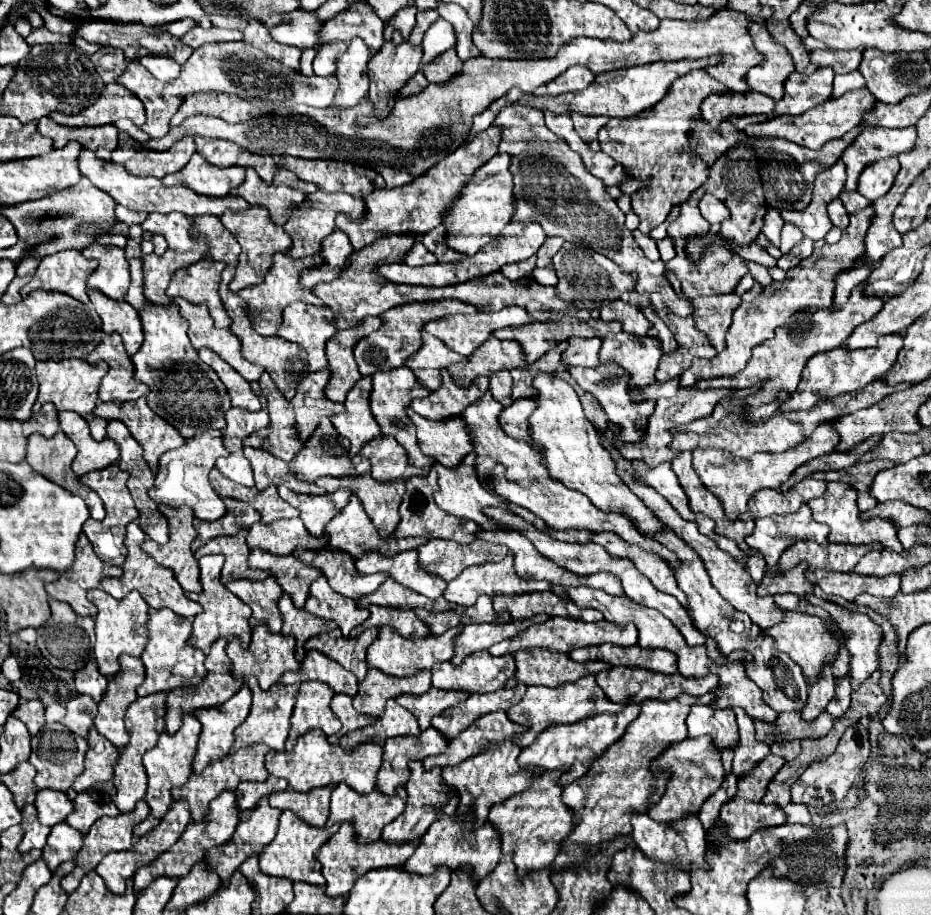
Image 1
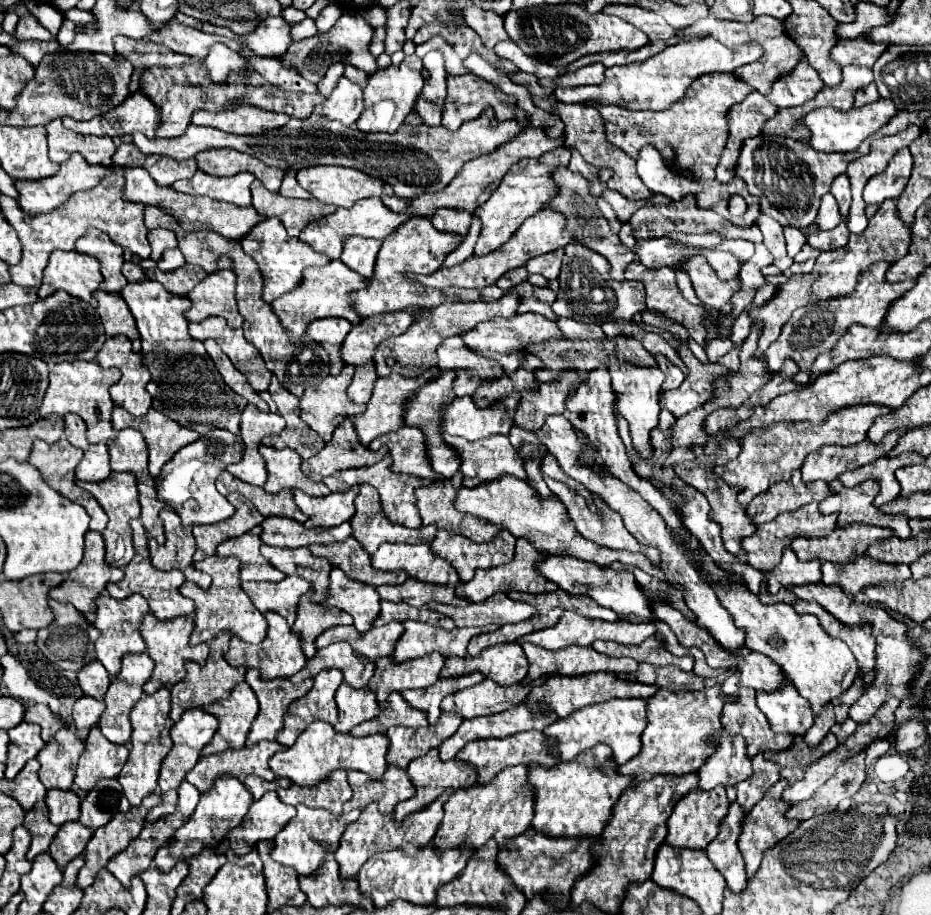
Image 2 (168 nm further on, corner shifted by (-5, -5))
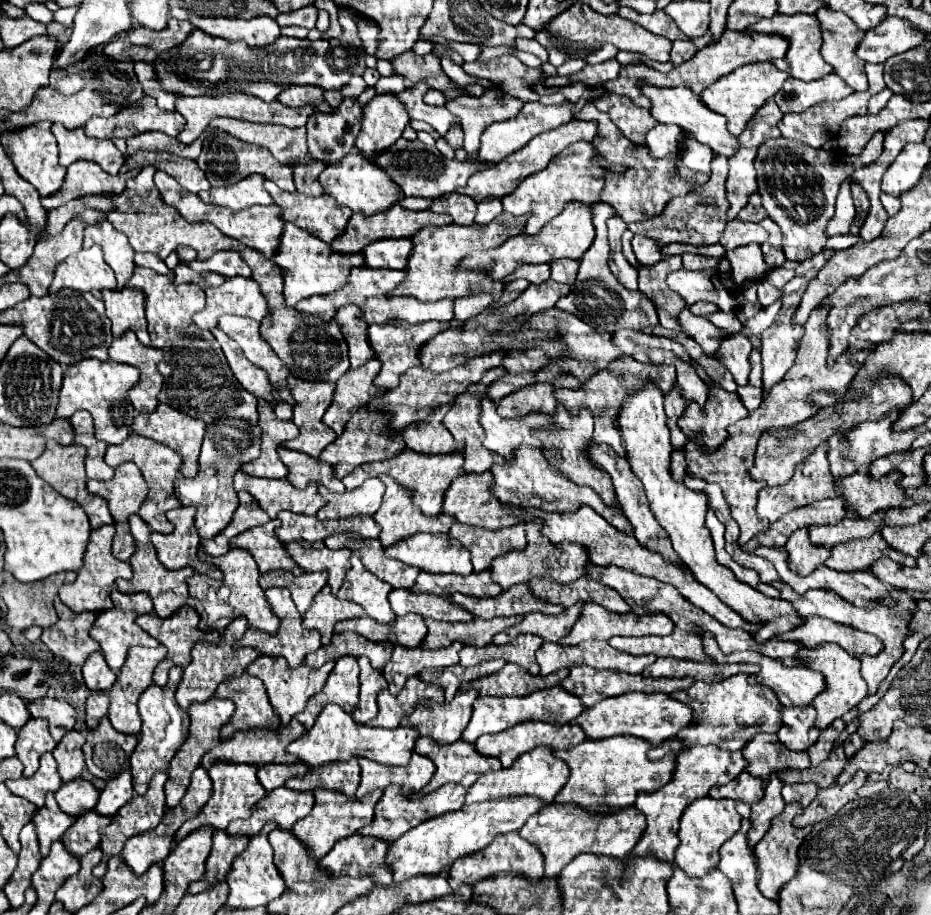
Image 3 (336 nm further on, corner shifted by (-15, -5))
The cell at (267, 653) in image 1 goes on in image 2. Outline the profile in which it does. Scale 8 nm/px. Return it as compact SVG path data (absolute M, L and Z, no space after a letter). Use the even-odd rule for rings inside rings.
M265 612L265 618L269 622L269 630L267 630L265 640L261 644L249 644L249 642L243 642L237 636L233 636L229 652L225 654L225 660L229 664L233 664L233 666L257 668L265 680L289 678L295 672L299 672L305 666L305 662L307 662L307 656L301 650L301 636L293 634L289 624L285 622L285 618L277 616L277 612Z

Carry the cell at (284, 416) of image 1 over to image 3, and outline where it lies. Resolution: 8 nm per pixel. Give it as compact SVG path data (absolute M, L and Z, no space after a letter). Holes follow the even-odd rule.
M289 376L287 378L289 382L289 388L291 388L291 394L293 394L293 422L297 424L299 428L299 436L293 438L293 440L287 440L283 442L285 448L289 450L297 450L297 452L305 452L313 458L319 458L319 454L331 444L335 442L335 432L331 428L327 428L323 422L321 422L321 416L323 412L327 410L327 406L331 404L331 396L333 396L333 390L335 390L335 384L333 382L307 382L307 380L299 380L295 376Z

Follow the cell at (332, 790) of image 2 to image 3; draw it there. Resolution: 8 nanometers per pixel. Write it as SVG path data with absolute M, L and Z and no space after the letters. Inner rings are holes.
M357 760L323 764L319 768L311 768L303 778L287 780L285 786L297 792L313 792L315 788L327 788L355 798L355 790L359 786L359 772L361 770Z

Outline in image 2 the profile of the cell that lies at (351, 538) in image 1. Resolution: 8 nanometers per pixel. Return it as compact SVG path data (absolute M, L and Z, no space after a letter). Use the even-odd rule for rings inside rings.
M369 484L359 486L355 508L357 512L351 520L353 538L359 540L361 546L369 554L373 554L379 548L379 544L383 542L421 544L421 542L431 542L435 538L437 526L421 526L417 530L411 530L411 528L391 522L383 512L379 492Z

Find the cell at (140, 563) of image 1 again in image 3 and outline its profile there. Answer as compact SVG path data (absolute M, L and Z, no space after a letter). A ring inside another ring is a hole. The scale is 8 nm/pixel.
M133 514L129 524L131 524L131 534L135 536L135 542L137 542L137 550L129 560L129 564L133 568L133 578L131 580L117 580L117 588L123 594L147 592L153 600L157 616L169 618L169 616L173 616L175 610L179 610L191 602L191 596L187 590L187 578L193 574L193 568L183 568L183 570L175 570L175 572L163 568L163 564L159 564L159 558L155 556L155 548L153 548L151 540L149 540L151 528L145 524L145 520L139 514Z

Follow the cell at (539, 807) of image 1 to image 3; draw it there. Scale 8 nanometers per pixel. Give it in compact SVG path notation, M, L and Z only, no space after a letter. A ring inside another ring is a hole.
M613 736L607 740L585 740L579 746L555 752L569 766L569 780L555 796L555 804L577 804L595 814L609 814L635 804L637 792L653 792L665 786L675 768L675 756L667 754L663 760L647 760L647 750L653 746L635 736Z

